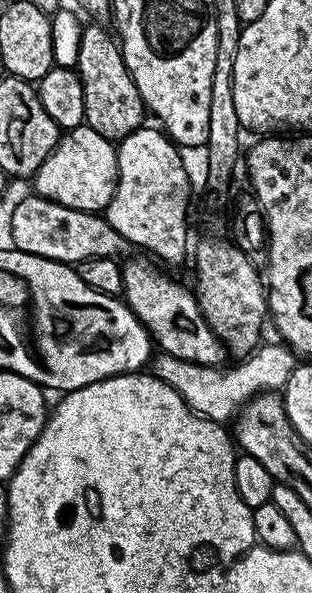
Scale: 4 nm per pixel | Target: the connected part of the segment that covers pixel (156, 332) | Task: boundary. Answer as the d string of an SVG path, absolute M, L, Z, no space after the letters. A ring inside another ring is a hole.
M135 257L132 261L122 262L122 300L135 312L139 322L147 328L154 344L162 352L177 355L177 359L189 359L189 363L222 366L223 355L225 356L224 345L211 330L194 292L190 288L178 285L173 278L166 277L154 265L156 262L151 261L142 261L141 258Z

